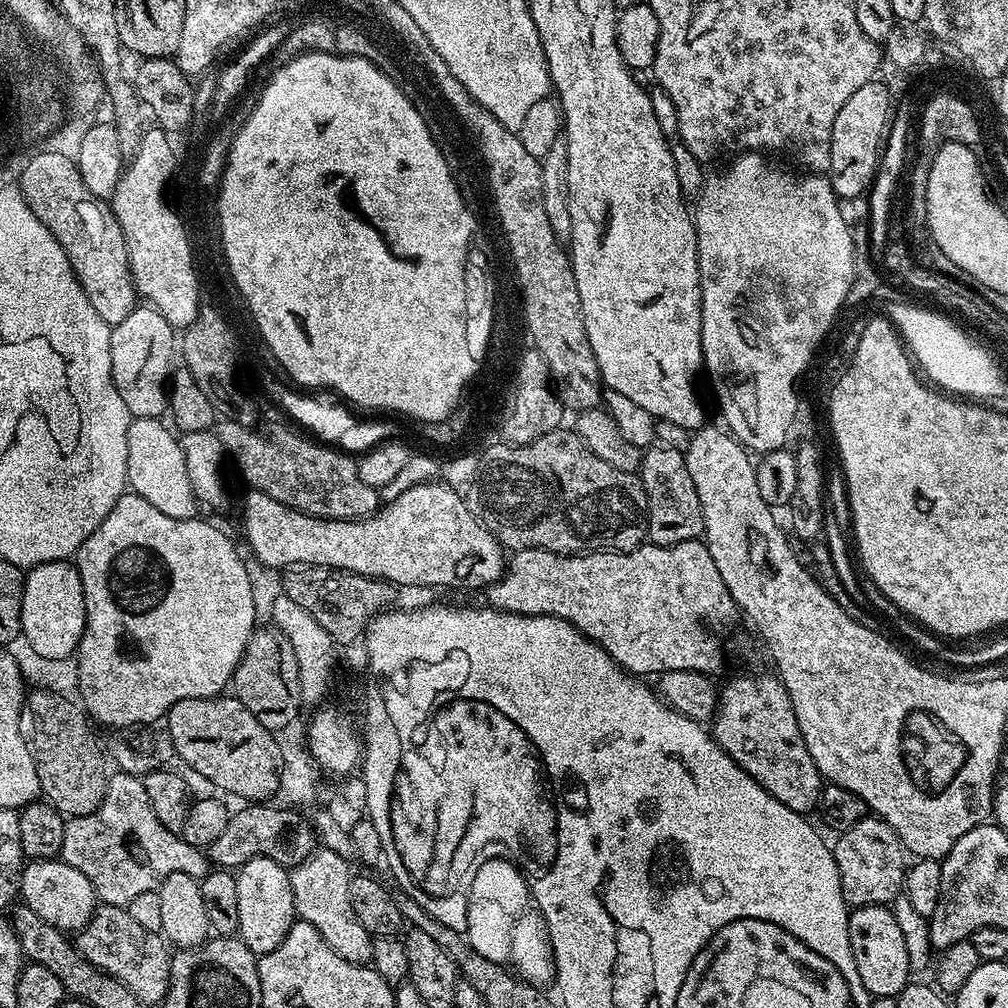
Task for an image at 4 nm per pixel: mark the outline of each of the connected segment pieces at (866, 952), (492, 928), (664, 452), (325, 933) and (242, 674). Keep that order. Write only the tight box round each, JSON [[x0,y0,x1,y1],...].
[[848,904,910,996],[468,850,556,990],[638,446,704,544],[290,846,373,965],[230,622,302,733]]

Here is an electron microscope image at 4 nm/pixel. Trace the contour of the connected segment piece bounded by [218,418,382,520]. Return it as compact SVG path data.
M231 418L225 420L225 424L221 423L218 428L220 441L227 459L231 463L232 460L236 463L236 468L240 471L241 478L248 483L249 489L270 494L270 498L294 510L304 512L308 516L317 516L323 520L360 520L364 516L371 516L381 507L379 491L366 486L366 482L358 478L356 460L351 455L320 442L311 444L310 441L303 440L300 436L294 437L293 440L271 440L270 437L256 432L255 427L247 428Z

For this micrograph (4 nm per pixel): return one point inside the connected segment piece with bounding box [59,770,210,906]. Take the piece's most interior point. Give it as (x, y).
(124, 849)

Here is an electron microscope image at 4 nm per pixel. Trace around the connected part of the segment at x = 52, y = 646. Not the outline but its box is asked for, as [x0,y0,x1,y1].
[20,561,86,659]

